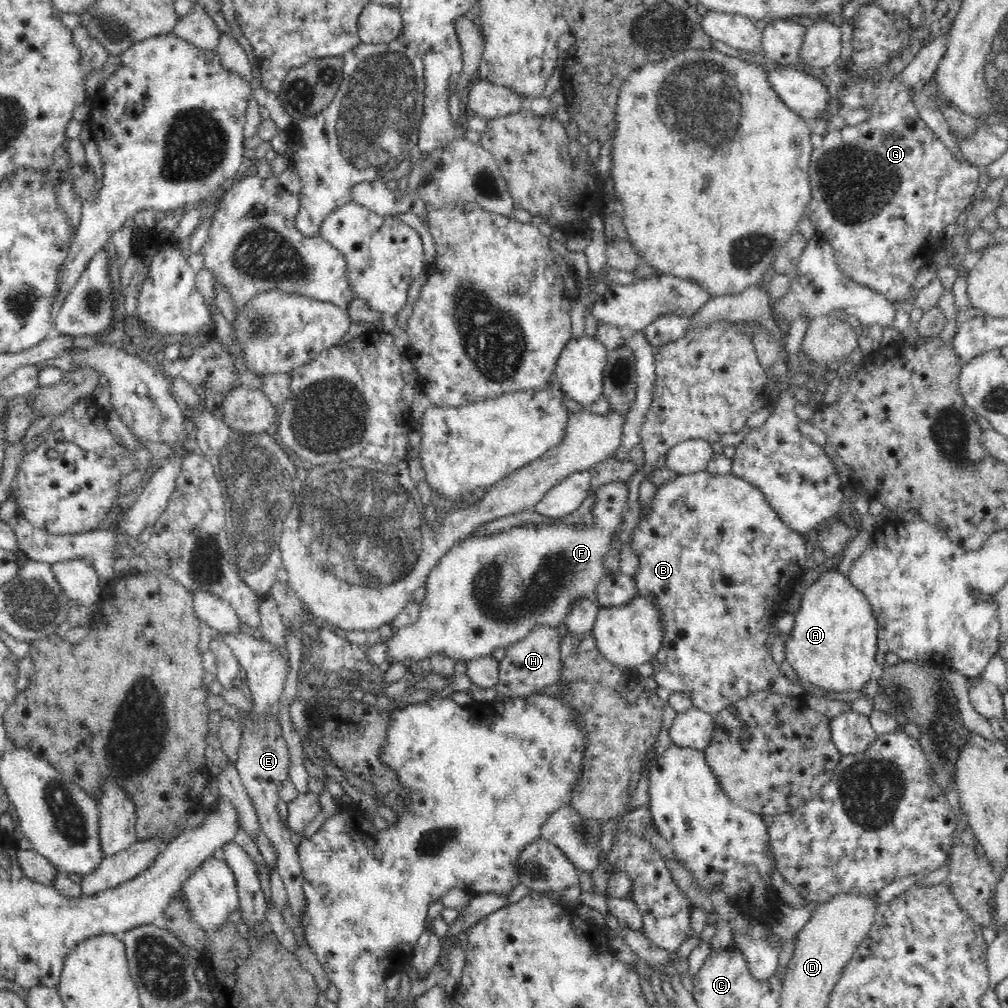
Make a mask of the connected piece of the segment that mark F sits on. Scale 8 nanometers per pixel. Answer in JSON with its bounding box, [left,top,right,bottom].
[387,482,629,664]

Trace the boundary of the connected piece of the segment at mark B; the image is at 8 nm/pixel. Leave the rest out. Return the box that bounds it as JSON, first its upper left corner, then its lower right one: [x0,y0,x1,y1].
[629,470,811,715]

